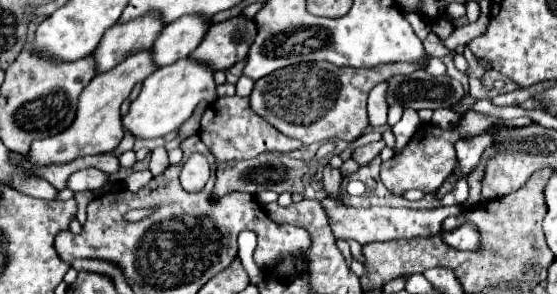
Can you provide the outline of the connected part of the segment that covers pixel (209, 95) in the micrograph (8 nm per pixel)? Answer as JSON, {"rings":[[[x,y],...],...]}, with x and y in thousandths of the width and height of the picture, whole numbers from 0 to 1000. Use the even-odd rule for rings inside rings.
{"rings":[[[321,201],[311,221],[296,221],[271,248],[257,276],[257,303],[250,330],[235,350],[232,378],[221,391],[221,432],[242,466],[242,473],[275,473],[293,466],[307,446],[318,446],[329,412],[336,412],[354,364],[357,344],[382,350],[390,337],[386,323],[386,276],[382,241],[354,207],[343,201]]]}

